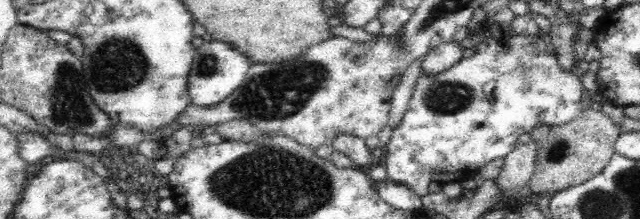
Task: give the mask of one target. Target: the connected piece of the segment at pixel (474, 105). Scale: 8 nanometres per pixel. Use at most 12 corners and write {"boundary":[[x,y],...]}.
{"boundary":[[547,33],[423,71],[385,145],[423,197],[583,113]]}

